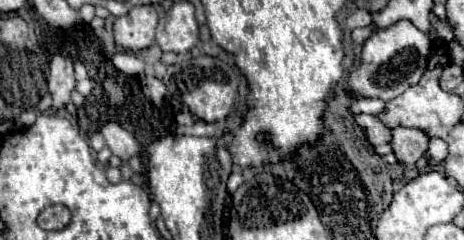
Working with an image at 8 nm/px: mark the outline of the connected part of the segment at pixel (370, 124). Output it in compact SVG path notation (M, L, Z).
M357 115L355 117L355 123L359 127L363 127L365 131L365 137L371 145L381 145L381 143L387 143L391 139L391 129L387 129L381 121L377 121L377 117L373 115Z

